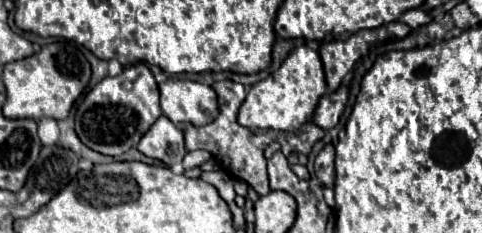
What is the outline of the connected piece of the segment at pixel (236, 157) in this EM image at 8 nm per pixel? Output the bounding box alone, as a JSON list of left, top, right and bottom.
[181,81,273,195]

